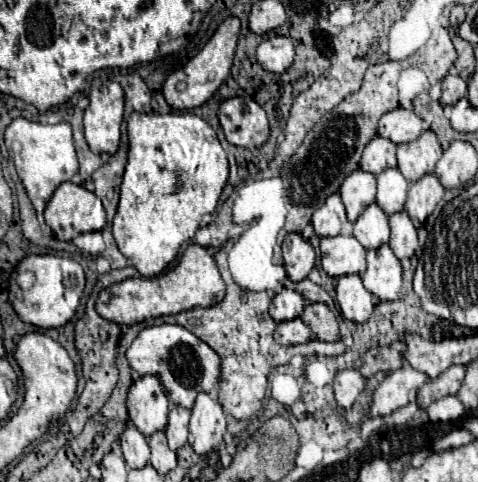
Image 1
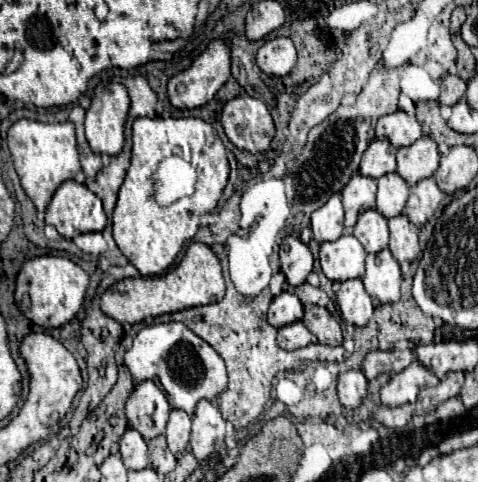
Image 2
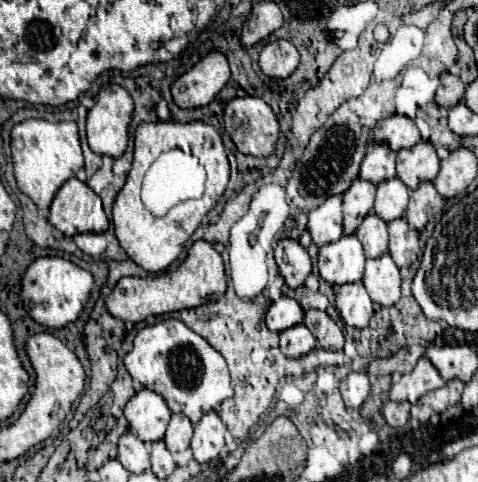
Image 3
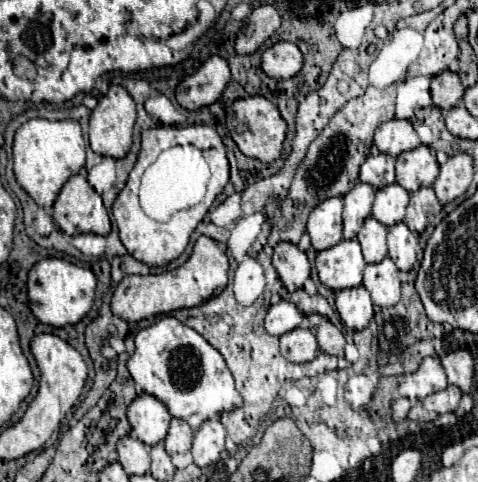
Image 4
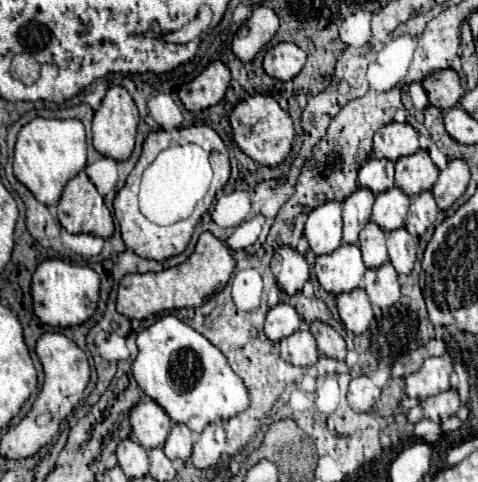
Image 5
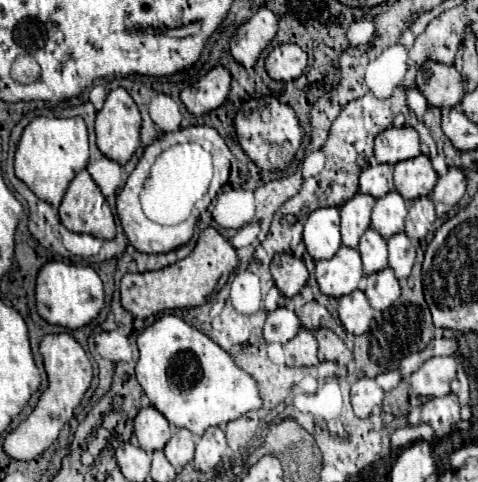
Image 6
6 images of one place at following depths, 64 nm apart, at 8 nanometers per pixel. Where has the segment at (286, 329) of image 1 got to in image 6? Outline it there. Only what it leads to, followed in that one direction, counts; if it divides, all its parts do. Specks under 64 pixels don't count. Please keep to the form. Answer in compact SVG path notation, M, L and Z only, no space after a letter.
M302 328L284 344L284 354L288 366L314 366L318 364L318 342L310 330Z

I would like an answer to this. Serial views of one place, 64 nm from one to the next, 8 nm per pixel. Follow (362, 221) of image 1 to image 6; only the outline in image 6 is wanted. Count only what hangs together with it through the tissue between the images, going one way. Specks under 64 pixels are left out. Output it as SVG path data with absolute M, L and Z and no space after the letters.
M368 228L368 230L364 232L364 236L360 238L358 252L360 252L360 256L362 256L364 272L366 272L366 274L378 272L378 270L382 270L382 268L388 266L386 240L384 240L374 228Z

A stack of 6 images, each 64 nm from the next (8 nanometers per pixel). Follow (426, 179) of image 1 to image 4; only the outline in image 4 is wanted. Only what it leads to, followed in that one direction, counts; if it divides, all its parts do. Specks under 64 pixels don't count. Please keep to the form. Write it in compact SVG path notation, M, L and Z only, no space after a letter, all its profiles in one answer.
M430 186L420 188L418 192L410 194L410 204L404 222L412 232L424 232L424 228L430 224L430 220L442 210L440 200L436 200L436 194Z

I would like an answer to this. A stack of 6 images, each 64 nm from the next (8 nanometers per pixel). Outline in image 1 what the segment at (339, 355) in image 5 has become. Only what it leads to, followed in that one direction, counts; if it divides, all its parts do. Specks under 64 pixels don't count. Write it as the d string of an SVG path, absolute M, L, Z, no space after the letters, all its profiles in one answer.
M308 304L300 316L304 320L306 326L310 326L310 330L316 334L318 340L324 342L334 342L338 340L338 322L334 312L326 306L326 304Z

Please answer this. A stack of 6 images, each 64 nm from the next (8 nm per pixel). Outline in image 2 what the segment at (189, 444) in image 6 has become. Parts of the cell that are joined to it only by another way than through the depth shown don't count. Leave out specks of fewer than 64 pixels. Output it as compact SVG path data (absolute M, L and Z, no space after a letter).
M172 410L164 436L168 440L168 448L174 454L188 448L188 442L190 442L190 416L184 410Z

